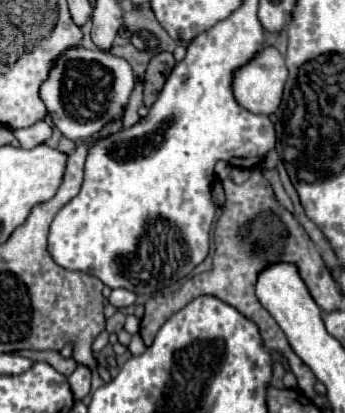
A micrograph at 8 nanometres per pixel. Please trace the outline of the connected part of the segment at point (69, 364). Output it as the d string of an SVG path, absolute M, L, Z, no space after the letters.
M18 351L20 355L32 359L32 361L46 361L50 363L56 371L64 373L64 375L70 375L74 369L76 369L76 361L70 357L70 359L64 359L58 351Z

